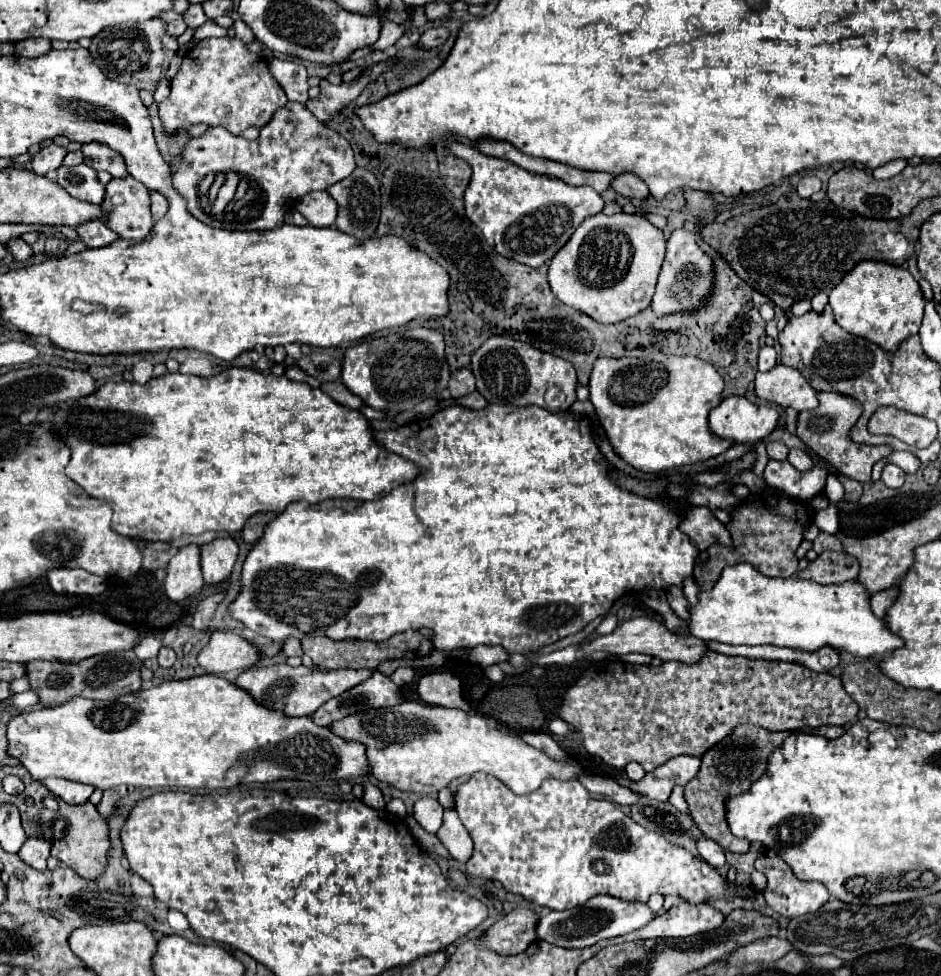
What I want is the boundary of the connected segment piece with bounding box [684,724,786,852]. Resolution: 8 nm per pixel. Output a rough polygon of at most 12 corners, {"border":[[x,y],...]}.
{"border":[[742,724],[702,756],[684,786],[696,826],[748,852],[724,798],[748,790],[784,732]]}

